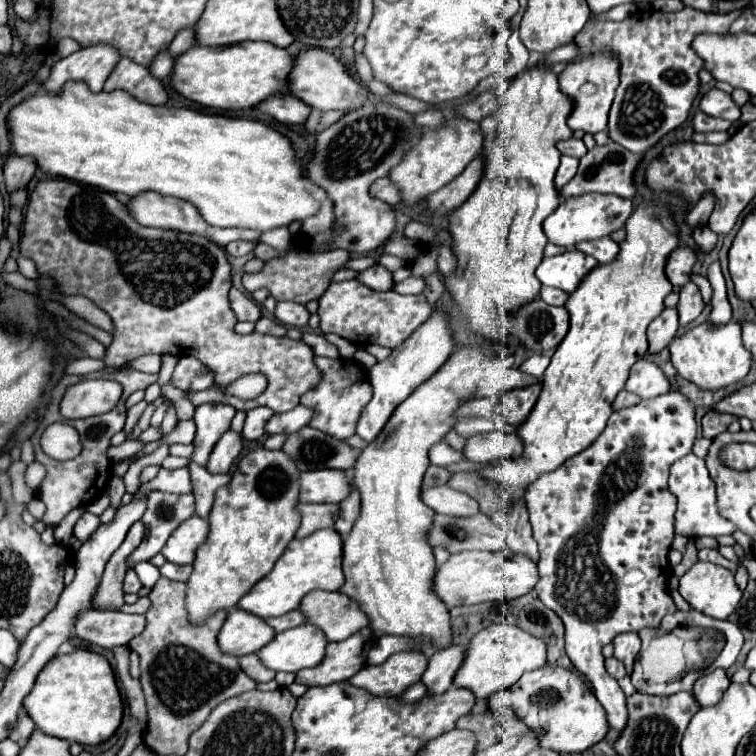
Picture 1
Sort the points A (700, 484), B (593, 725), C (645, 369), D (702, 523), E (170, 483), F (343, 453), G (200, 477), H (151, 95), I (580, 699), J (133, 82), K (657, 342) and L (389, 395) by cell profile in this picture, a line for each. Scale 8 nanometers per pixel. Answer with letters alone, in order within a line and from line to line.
A D
B I
C
E
F
G
H J
K
L

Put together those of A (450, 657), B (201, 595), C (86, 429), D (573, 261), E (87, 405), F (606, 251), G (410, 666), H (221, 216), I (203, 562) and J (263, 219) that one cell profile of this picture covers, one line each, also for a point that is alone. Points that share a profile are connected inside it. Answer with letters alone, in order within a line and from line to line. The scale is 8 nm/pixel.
A
B I
C
D
E
F
G
H J

